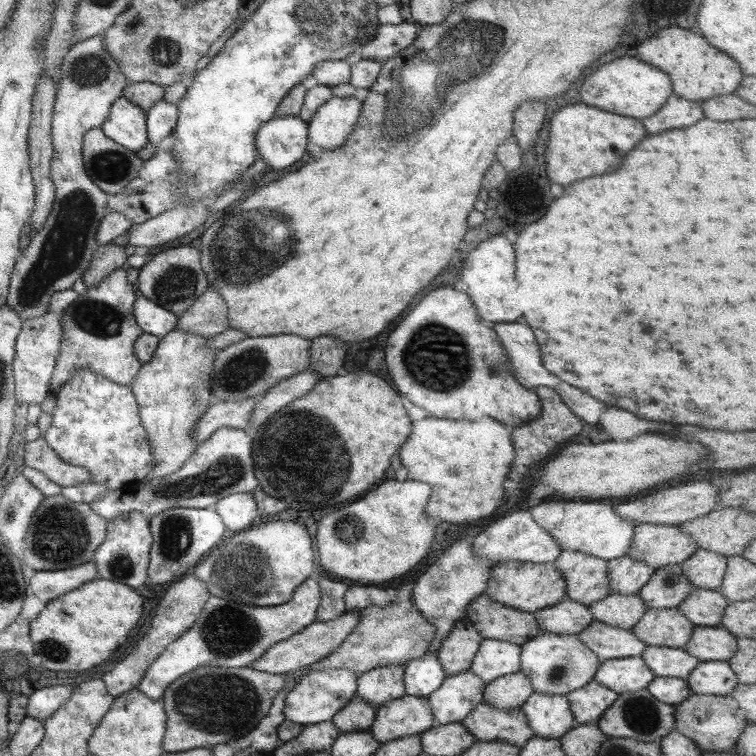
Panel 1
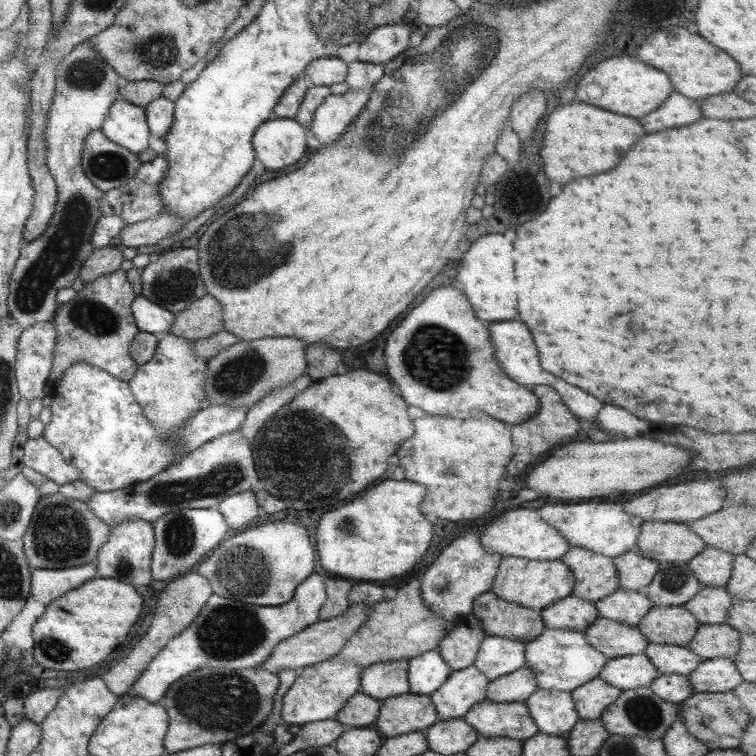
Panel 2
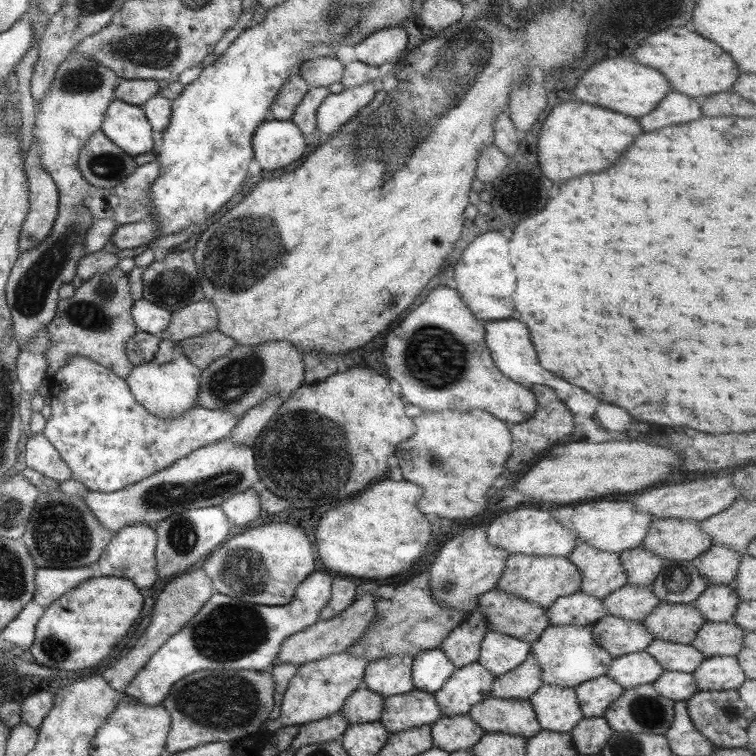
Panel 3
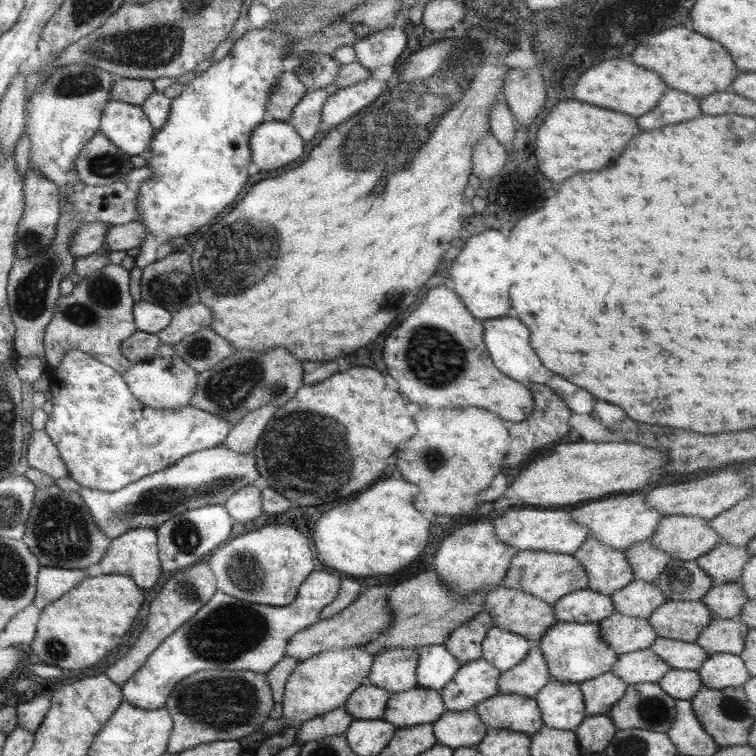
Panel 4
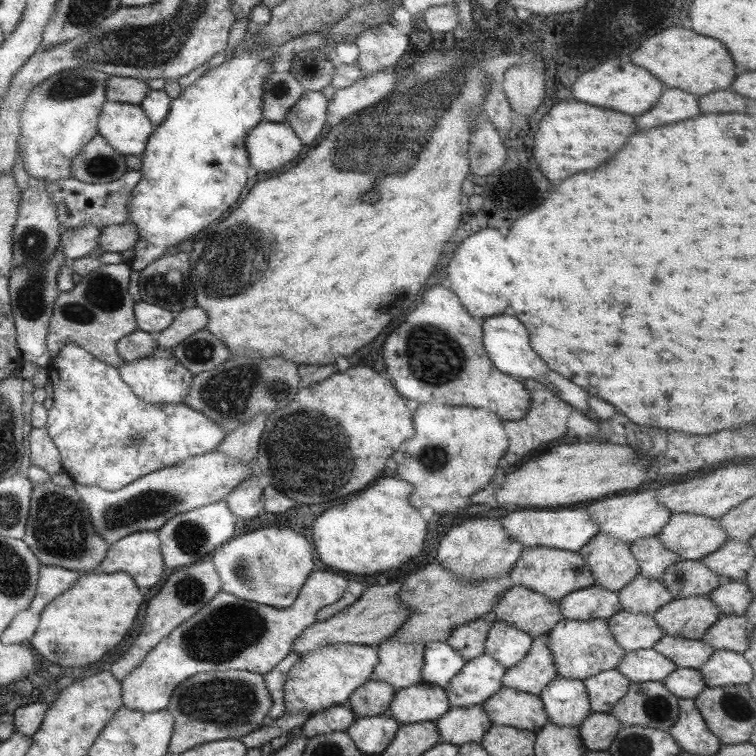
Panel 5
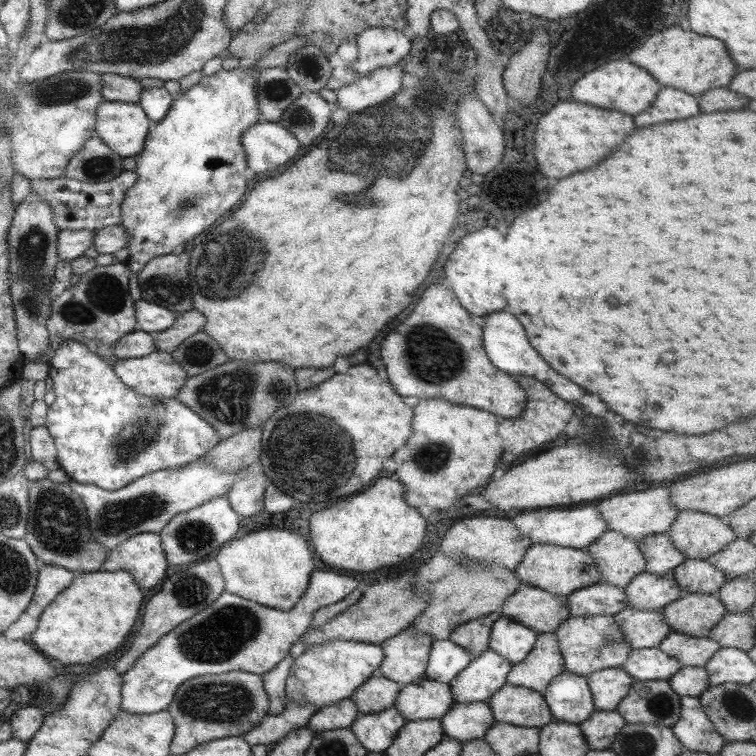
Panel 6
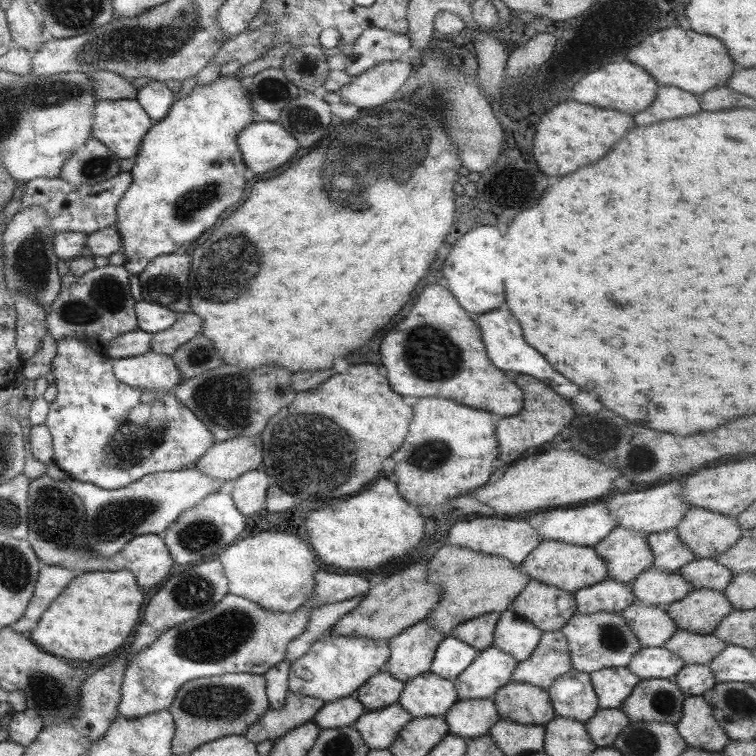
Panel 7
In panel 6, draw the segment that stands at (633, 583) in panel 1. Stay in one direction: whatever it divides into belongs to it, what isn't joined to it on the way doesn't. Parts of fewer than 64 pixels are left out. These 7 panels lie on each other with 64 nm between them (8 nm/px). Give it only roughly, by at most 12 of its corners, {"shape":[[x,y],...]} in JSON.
{"shape":[[666,532],[644,536],[637,548],[644,572],[658,577],[687,559]]}

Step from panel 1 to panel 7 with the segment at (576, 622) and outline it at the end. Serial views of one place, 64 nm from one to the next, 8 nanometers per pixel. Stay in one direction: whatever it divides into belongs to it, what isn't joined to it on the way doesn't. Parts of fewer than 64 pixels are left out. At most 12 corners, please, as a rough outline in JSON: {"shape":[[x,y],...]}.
{"shape":[[607,578],[572,595],[577,614],[620,613],[634,600],[629,583]]}

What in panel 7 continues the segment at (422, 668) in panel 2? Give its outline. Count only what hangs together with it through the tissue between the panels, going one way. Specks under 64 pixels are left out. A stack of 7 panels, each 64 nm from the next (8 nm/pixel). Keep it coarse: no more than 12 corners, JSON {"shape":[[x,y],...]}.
{"shape":[[452,636],[435,648],[428,672],[452,681],[478,653]]}

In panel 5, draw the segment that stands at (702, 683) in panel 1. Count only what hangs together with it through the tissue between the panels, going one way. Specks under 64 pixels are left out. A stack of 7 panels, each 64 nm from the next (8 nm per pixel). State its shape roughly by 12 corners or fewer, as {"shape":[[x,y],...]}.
{"shape":[[714,651],[698,671],[709,688],[746,685],[742,654]]}

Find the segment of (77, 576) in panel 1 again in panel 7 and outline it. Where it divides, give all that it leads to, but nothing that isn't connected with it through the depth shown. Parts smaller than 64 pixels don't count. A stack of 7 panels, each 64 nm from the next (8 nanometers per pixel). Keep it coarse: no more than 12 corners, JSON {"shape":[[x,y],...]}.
{"shape":[[39,565],[23,617],[37,622],[69,584],[69,569]]}

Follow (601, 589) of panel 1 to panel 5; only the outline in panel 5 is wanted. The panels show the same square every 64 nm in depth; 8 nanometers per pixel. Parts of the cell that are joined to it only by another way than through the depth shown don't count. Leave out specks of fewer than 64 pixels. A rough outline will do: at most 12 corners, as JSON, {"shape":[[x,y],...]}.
{"shape":[[598,532],[576,553],[593,585],[616,592],[638,574],[628,546]]}

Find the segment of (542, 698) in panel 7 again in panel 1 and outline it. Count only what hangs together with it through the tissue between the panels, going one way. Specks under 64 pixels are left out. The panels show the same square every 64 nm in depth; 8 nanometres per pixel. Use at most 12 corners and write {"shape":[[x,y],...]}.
{"shape":[[479,703],[460,722],[476,742],[521,748],[533,737],[522,710]]}

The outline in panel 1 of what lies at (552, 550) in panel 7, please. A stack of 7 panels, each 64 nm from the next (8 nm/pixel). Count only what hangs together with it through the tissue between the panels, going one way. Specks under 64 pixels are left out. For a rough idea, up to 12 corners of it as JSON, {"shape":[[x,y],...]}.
{"shape":[[553,563],[489,569],[484,594],[534,613],[563,599]]}

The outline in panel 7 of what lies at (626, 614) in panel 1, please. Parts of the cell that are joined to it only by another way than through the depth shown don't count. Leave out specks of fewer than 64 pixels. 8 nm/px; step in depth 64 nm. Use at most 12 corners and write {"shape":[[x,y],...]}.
{"shape":[[651,568],[629,585],[633,602],[666,606],[693,590],[677,572]]}

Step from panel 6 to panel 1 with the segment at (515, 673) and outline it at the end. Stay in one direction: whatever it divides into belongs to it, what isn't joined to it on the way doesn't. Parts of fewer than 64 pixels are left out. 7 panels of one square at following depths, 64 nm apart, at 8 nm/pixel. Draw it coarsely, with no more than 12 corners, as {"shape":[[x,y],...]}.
{"shape":[[518,671],[488,682],[483,703],[508,710],[533,693]]}

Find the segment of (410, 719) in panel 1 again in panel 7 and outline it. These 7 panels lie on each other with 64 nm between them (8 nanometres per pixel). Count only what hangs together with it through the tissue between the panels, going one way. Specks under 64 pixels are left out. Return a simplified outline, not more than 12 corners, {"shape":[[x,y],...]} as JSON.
{"shape":[[424,672],[397,703],[411,719],[443,716],[457,700],[451,680]]}

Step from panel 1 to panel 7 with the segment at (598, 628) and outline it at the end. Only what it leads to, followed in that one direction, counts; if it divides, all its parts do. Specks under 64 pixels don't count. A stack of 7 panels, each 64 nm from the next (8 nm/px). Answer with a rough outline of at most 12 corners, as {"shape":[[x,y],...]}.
{"shape":[[626,606],[639,649],[661,647],[677,631],[665,606]]}

